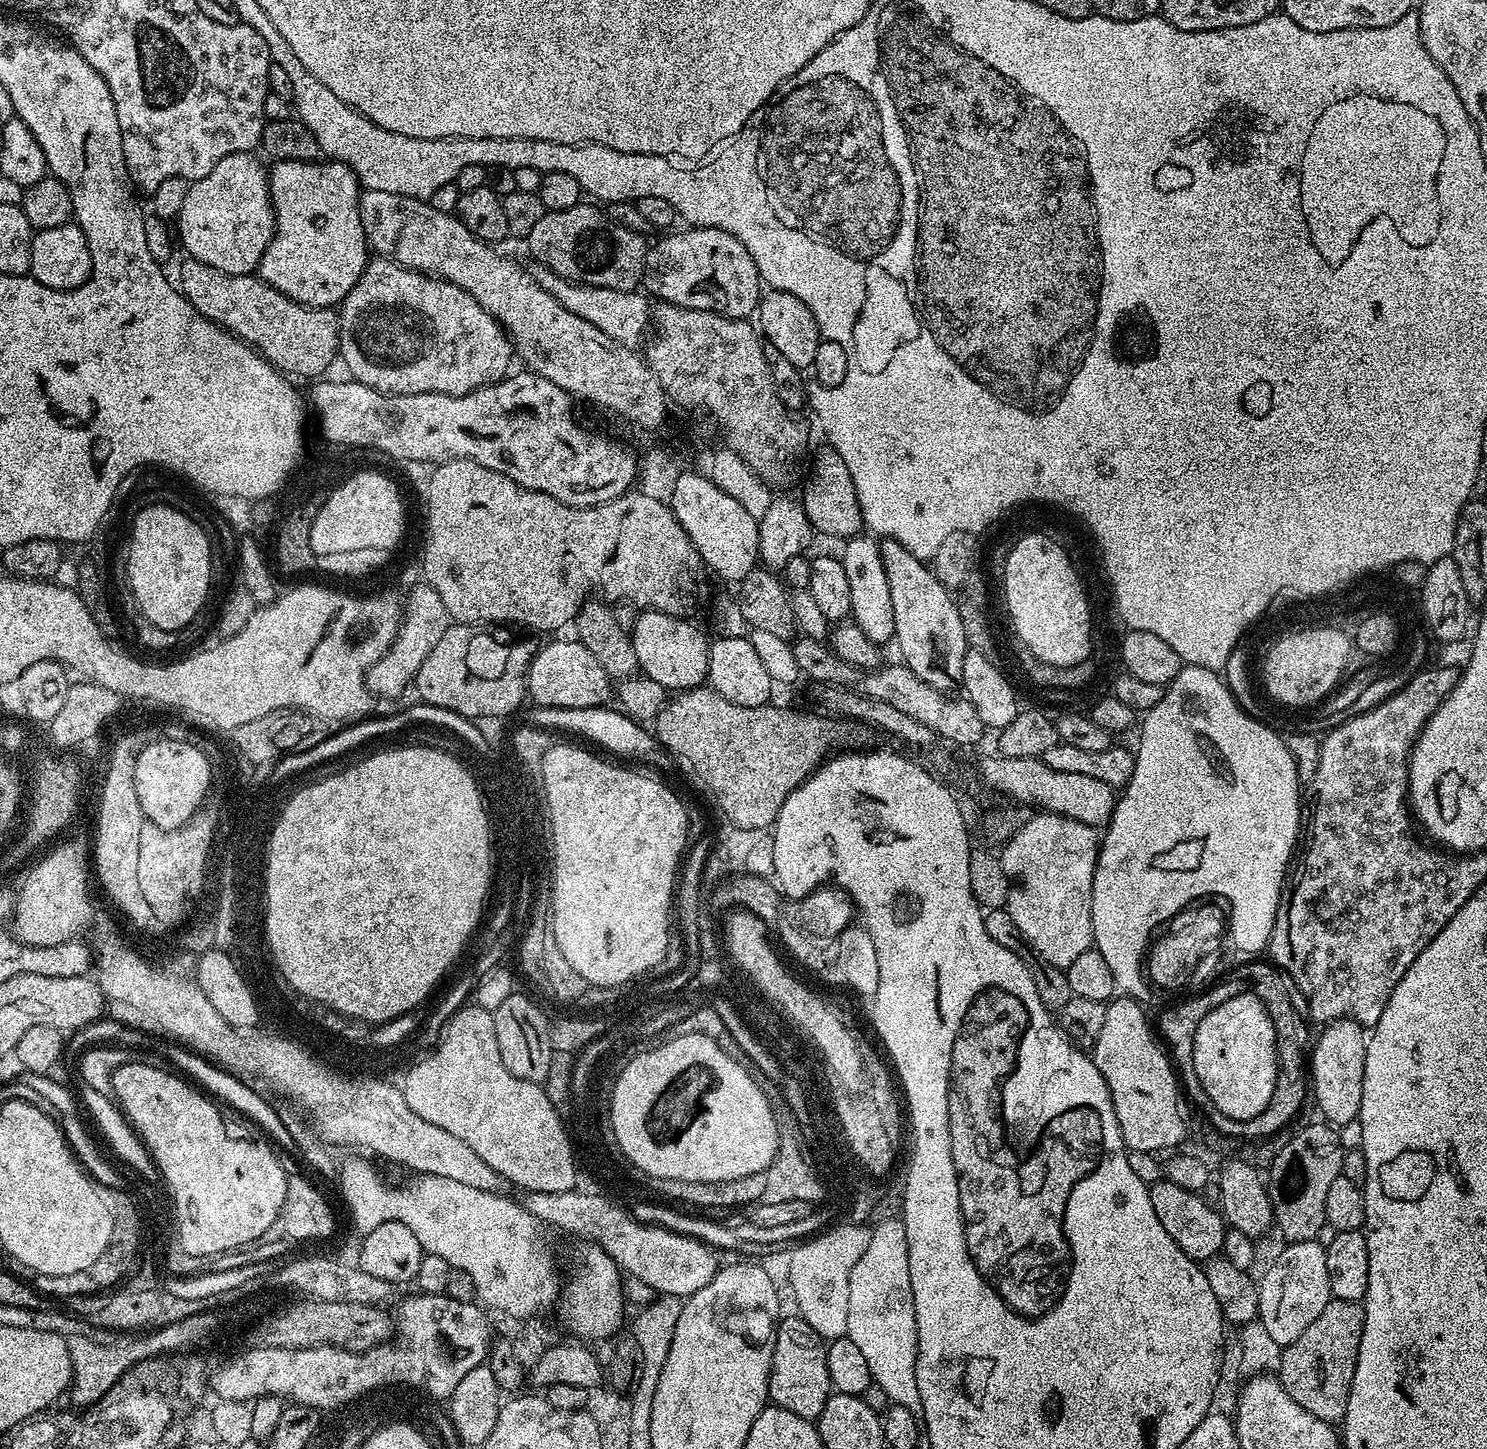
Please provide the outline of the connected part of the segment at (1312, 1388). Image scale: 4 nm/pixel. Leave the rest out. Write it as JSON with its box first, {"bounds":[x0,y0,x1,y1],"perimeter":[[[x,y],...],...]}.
{"bounds":[1278,1299,1364,1425],"perimeter":[[[1331,1299],[1326,1310],[1302,1330],[1302,1335],[1294,1338],[1294,1342],[1283,1345],[1280,1354],[1278,1379],[1286,1394],[1302,1406],[1302,1410],[1310,1410],[1314,1418],[1322,1418],[1330,1425],[1343,1421],[1346,1414],[1346,1402],[1350,1398],[1350,1382],[1354,1382],[1354,1370],[1358,1366],[1358,1346],[1362,1346],[1362,1330],[1364,1329],[1364,1305],[1355,1300]]]}

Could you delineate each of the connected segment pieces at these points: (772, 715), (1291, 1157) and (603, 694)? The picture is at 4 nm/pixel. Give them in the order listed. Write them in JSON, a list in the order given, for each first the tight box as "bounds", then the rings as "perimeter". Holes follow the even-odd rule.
[{"bounds":[654,686,874,829],"perimeter":[[[701,686],[673,695],[654,721],[654,735],[659,747],[664,750],[674,748],[684,754],[708,784],[712,784],[718,800],[728,806],[726,810],[738,818],[740,825],[748,828],[765,824],[771,829],[786,798],[790,798],[795,788],[805,784],[825,760],[833,754],[867,749],[874,737],[873,729],[859,720],[833,718],[828,714],[815,716],[812,712],[795,712],[792,708],[775,708],[774,705],[769,702],[762,706],[738,706],[722,698],[722,694],[712,687]],[[730,802],[736,802],[738,808],[730,808]]]},{"bounds":[1266,1123,1346,1244],"perimeter":[[[1327,1123],[1308,1124],[1300,1128],[1280,1149],[1272,1160],[1272,1169],[1266,1172],[1268,1197],[1272,1203],[1272,1219],[1274,1228],[1280,1233],[1288,1244],[1297,1244],[1307,1240],[1315,1240],[1318,1230],[1326,1222],[1326,1193],[1330,1190],[1330,1182],[1341,1176],[1343,1158],[1346,1151],[1345,1145],[1340,1145],[1340,1136],[1335,1127]]]},{"bounds":[526,638,614,708],"perimeter":[[[552,638],[548,645],[545,646],[544,649],[539,653],[538,651],[533,655],[532,663],[528,665],[528,670],[526,673],[526,692],[530,697],[531,703],[533,705],[540,705],[542,707],[562,707],[562,708],[590,708],[590,707],[598,707],[607,705],[614,694],[614,684],[612,679],[609,677],[607,672],[605,672],[602,665],[598,663],[595,656],[591,654],[590,650],[586,648],[586,646],[580,644],[580,641],[575,638],[569,638],[569,640],[556,640],[560,638]]]}]

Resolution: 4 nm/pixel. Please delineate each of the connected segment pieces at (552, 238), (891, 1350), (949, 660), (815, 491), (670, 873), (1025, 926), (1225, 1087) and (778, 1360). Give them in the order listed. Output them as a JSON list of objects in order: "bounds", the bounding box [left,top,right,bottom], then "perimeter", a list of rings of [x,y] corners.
[{"bounds":[526,202,649,291],"perimeter":[[[582,202],[570,210],[545,212],[526,238],[537,265],[551,268],[577,284],[602,286],[606,290],[637,291],[644,279],[644,263],[649,241],[641,233],[631,232],[608,219],[603,211]]]},{"bounds":[847,1217,923,1417],"perimeter":[[[892,1217],[873,1225],[870,1244],[851,1270],[847,1310],[847,1335],[865,1357],[873,1383],[885,1390],[892,1404],[904,1405],[912,1414],[921,1417],[923,1410],[921,1394],[917,1390],[917,1323],[910,1284],[909,1243],[901,1217]]]},{"bounds":[880,538,970,693],"perimeter":[[[886,538],[881,541],[880,557],[883,559],[883,568],[886,570],[887,582],[890,584],[890,598],[894,605],[894,642],[898,644],[903,663],[921,680],[942,693],[955,691],[954,688],[957,689],[963,683],[962,666],[965,662],[965,654],[970,650],[962,620],[958,615],[955,597],[941,583],[929,565],[917,560],[914,554],[910,554],[896,540]]]},{"bounds":[802,444,863,540],"perimeter":[[[822,444],[817,451],[813,451],[810,462],[810,476],[806,478],[804,487],[804,496],[802,503],[806,510],[807,518],[810,519],[813,531],[834,538],[848,540],[859,535],[863,529],[863,520],[861,518],[861,508],[858,506],[857,487],[854,486],[854,480],[847,469],[846,462],[838,450],[829,444]]]},{"bounds":[542,743,690,984],"perimeter":[[[553,743],[546,750],[542,758],[543,777],[546,778],[546,787],[549,792],[548,799],[552,804],[550,822],[553,826],[553,878],[551,894],[552,929],[558,947],[564,950],[564,954],[578,974],[586,976],[590,980],[600,981],[601,984],[612,984],[624,980],[624,977],[632,976],[632,973],[640,977],[645,972],[656,970],[666,954],[670,927],[668,923],[674,920],[674,893],[678,887],[678,873],[682,868],[682,861],[686,855],[686,849],[690,844],[688,836],[688,812],[684,804],[663,784],[644,772],[635,772],[632,768],[619,768],[616,764],[607,764],[599,760],[592,752],[584,748],[575,748],[572,744]]]},{"bounds":[999,812,1100,969],"perimeter":[[[1053,812],[1032,814],[1021,829],[1009,837],[999,853],[1006,874],[1015,883],[1006,905],[1010,918],[1039,956],[1068,969],[1078,954],[1093,947],[1092,887],[1096,859],[1100,857],[1097,829]]]},{"bounds":[1192,990,1276,1120],"perimeter":[[[1250,990],[1214,1006],[1192,1031],[1194,1069],[1203,1089],[1231,1120],[1249,1120],[1270,1102],[1276,1081],[1276,1035],[1266,1006]]]},{"bounds":[768,1315,833,1421],"perimeter":[[[799,1315],[781,1319],[776,1326],[774,1358],[768,1379],[768,1398],[775,1407],[790,1410],[803,1420],[817,1421],[833,1391],[830,1374],[826,1370],[826,1341]]]}]

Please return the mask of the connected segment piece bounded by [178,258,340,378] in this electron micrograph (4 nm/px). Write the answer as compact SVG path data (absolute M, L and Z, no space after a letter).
M185 259L180 268L178 287L192 303L194 310L207 320L232 333L237 340L251 344L261 356L289 377L320 378L332 363L337 363L340 350L340 318L330 308L308 308L274 290L259 275L222 274L206 262Z

